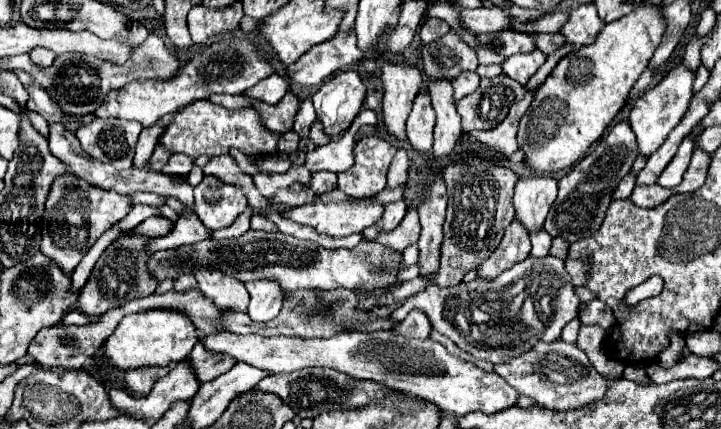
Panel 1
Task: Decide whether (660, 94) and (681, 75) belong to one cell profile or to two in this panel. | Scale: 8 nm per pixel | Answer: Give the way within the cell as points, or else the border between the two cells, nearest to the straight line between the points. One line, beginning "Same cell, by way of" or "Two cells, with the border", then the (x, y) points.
Same cell, by way of (673, 85)

